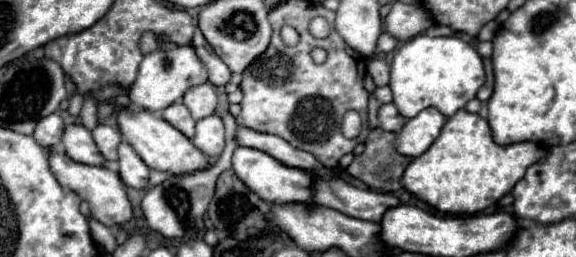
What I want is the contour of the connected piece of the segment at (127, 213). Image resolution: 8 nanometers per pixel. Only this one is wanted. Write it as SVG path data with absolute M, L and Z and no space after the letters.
M59 152L59 154L53 154L49 158L49 164L51 164L51 170L57 178L57 182L73 192L77 192L83 200L89 202L89 208L91 208L91 216L95 220L99 220L101 224L105 226L121 226L125 222L131 220L133 216L133 206L125 194L125 184L121 182L121 176L113 170L109 170L107 166L89 166L89 164L79 164L71 158L67 158L65 152Z

